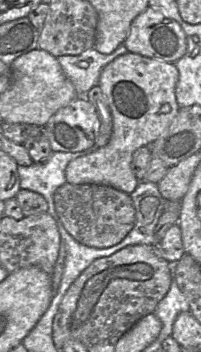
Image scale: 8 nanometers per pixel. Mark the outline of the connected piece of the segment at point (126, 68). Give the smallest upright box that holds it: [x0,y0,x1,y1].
[65,52,180,194]

